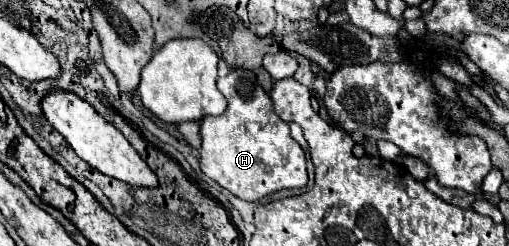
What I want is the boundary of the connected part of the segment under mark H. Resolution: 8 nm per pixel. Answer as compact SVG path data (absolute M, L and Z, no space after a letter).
M231 70L225 78L217 80L217 86L227 98L227 110L221 116L205 116L199 120L199 132L203 138L203 144L199 148L201 172L241 200L259 200L283 188L303 188L307 184L305 152L291 138L289 124L273 112L273 102L257 82L255 74L251 70Z

